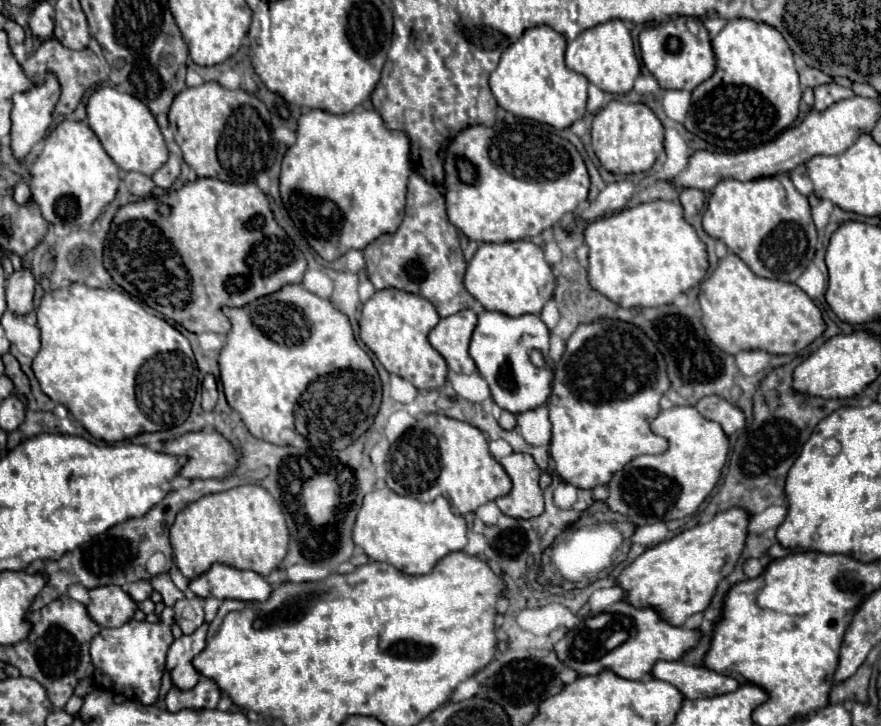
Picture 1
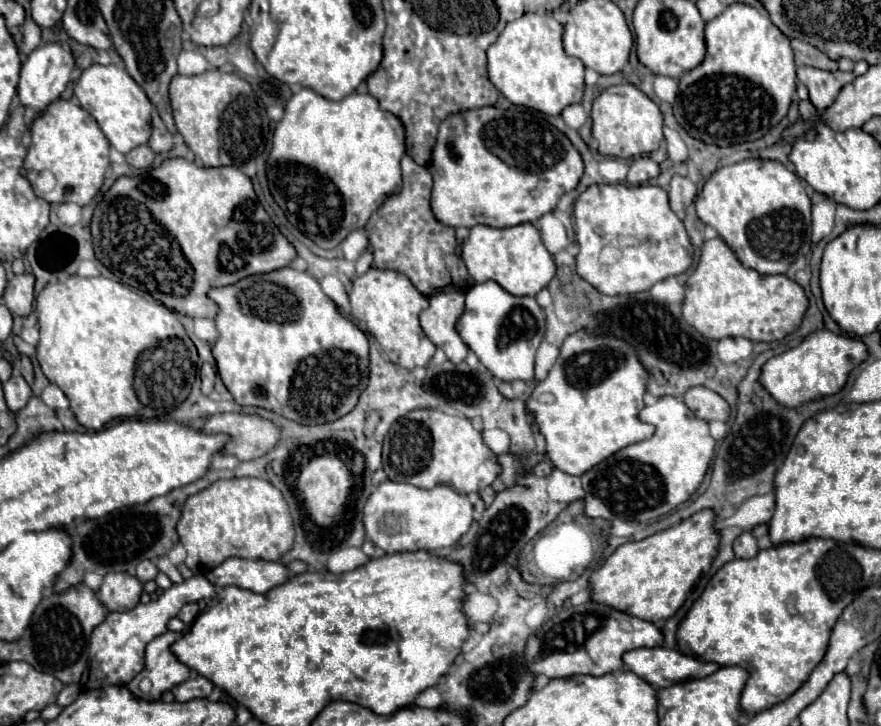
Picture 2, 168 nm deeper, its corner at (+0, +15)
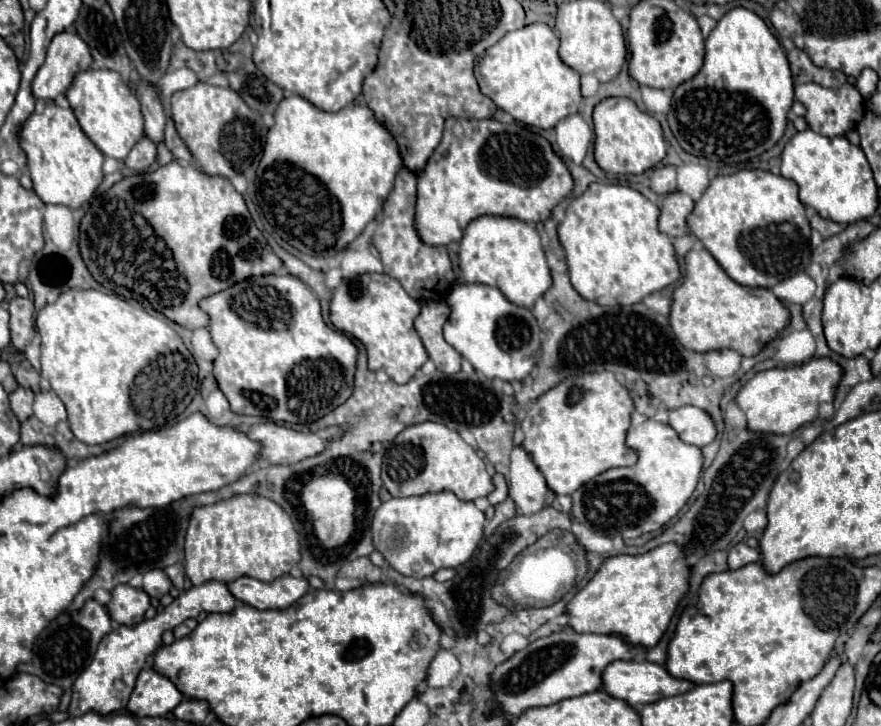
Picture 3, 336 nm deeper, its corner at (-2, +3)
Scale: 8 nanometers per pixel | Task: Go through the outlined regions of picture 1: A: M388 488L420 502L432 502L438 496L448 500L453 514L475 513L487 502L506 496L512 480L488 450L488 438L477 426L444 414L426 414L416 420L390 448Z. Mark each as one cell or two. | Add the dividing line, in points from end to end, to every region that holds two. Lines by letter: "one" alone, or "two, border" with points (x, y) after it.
A: one

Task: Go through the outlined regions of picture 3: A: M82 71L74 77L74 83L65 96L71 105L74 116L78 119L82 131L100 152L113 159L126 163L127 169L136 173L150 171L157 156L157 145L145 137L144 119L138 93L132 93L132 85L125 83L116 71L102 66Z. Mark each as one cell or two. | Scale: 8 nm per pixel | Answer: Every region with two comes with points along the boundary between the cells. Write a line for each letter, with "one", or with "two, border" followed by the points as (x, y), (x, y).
A: two, border (144, 137), (129, 151), (124, 160)

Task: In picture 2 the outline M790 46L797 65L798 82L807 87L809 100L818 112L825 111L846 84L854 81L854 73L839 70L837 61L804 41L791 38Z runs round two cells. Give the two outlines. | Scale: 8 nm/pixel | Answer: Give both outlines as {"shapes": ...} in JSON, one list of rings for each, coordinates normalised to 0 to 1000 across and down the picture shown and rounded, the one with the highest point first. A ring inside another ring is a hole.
{"shapes":[[[[902,52],[897,54],[897,63],[905,92],[919,91],[925,92],[925,95],[934,95],[934,98],[952,96],[951,85],[942,81],[938,73],[932,73],[927,65]]],[[[919,91],[905,92],[905,110],[916,120],[919,129],[918,138],[928,154],[943,147],[953,125],[969,109],[968,99],[934,98]]]]}

